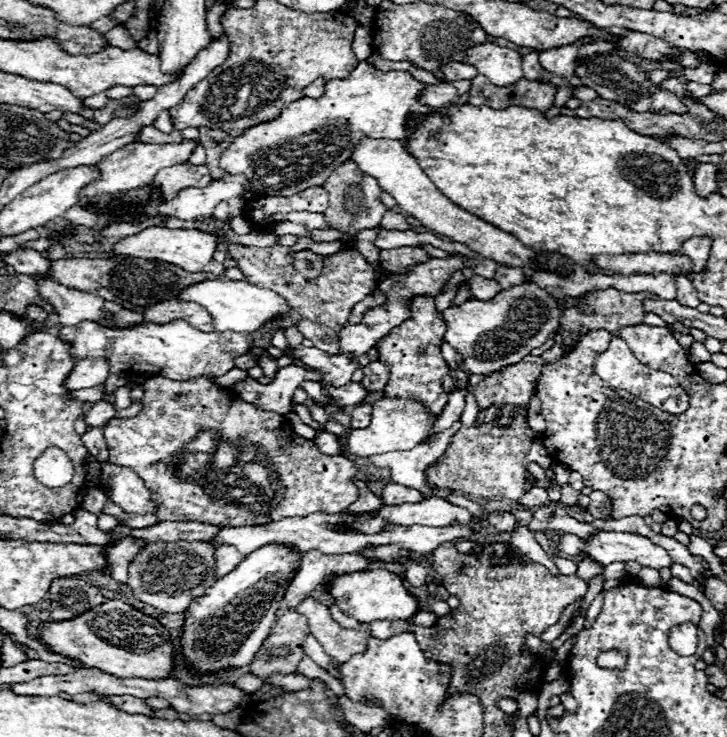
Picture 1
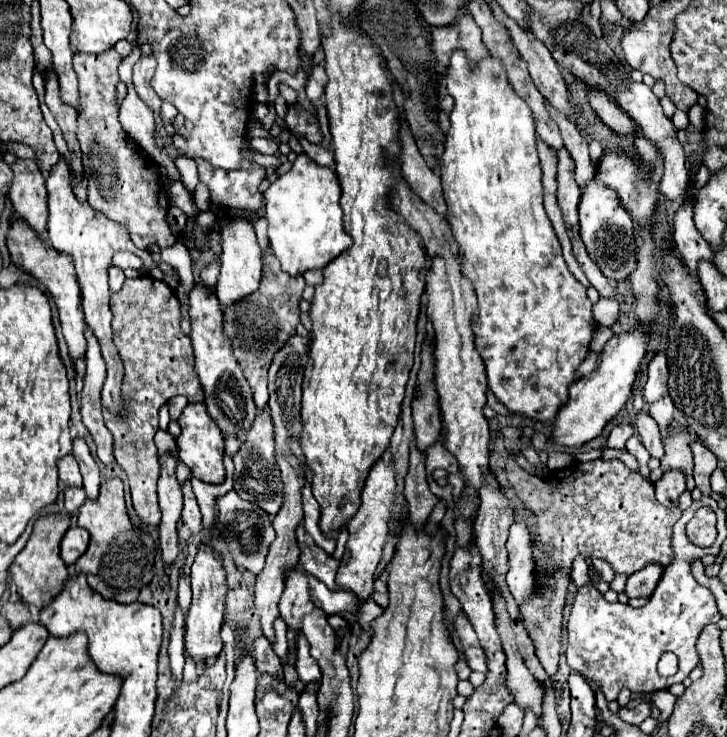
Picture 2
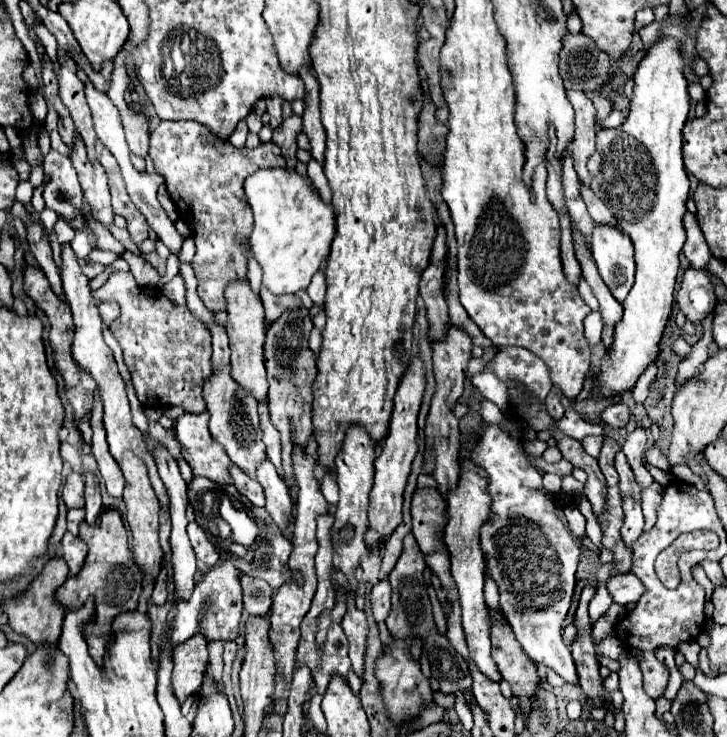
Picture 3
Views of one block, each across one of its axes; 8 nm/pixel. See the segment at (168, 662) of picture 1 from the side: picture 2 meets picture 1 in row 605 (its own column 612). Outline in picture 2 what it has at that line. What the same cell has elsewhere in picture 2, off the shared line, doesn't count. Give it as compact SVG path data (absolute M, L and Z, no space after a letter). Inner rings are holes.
M588 86L588 98L592 108L596 110L596 114L602 118L604 124L608 124L612 130L620 132L620 134L628 134L634 132L634 124L630 124L630 118L622 112L622 108L618 108L610 96L602 96L602 92L594 92L594 88Z

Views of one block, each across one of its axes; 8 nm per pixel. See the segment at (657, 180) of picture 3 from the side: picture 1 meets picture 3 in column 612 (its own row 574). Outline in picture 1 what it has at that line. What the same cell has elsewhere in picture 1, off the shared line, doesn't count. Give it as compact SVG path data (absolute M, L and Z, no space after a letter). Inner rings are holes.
M154 542L140 550L140 554L130 564L128 588L132 594L160 612L176 614L188 610L192 600L204 596L208 586L218 580L214 576L214 552L216 546L208 542ZM364 570L356 574L342 574L332 582L324 584L326 592L334 598L336 606L346 614L360 622L372 620L406 620L418 612L418 602L412 594L406 592L402 578L388 570Z

